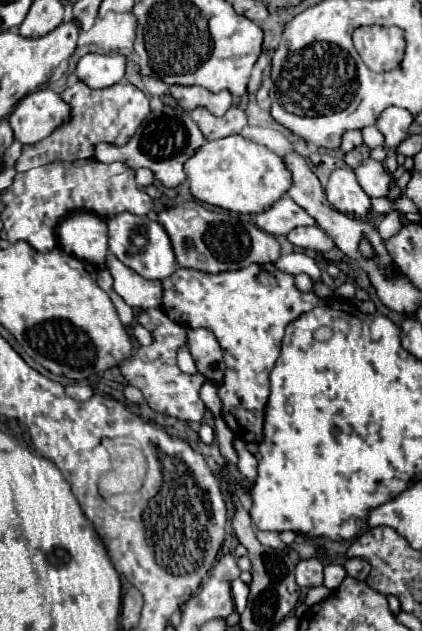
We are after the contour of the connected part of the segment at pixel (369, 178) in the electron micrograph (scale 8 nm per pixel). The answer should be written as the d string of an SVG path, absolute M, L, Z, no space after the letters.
M367 158L363 160L357 168L355 168L355 176L361 184L361 188L365 190L365 194L369 194L371 198L381 198L389 192L391 186L391 174L383 168L381 162Z

